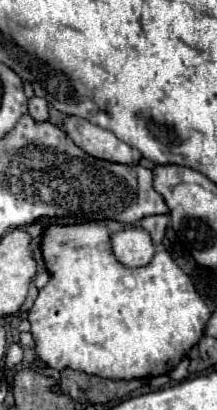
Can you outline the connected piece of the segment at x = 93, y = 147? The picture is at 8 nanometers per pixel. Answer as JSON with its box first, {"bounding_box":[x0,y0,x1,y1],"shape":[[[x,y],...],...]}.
{"bounding_box":[63,115,141,165],"shape":[[[69,115],[63,119],[63,131],[69,135],[69,139],[81,147],[85,153],[105,159],[111,163],[123,163],[123,165],[139,165],[141,153],[135,147],[129,147],[127,143],[119,141],[111,131],[101,129],[81,117]]]}

